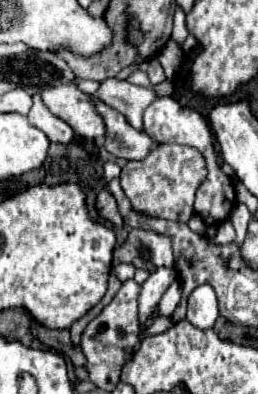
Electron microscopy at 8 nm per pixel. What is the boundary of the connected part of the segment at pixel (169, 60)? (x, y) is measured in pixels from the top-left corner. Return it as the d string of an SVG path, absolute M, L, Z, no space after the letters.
M170 38L170 40L166 42L166 46L164 46L164 50L160 52L158 60L160 60L160 64L162 64L164 72L166 72L166 78L172 80L174 72L178 70L180 62L182 62L182 48L180 48L180 44Z

